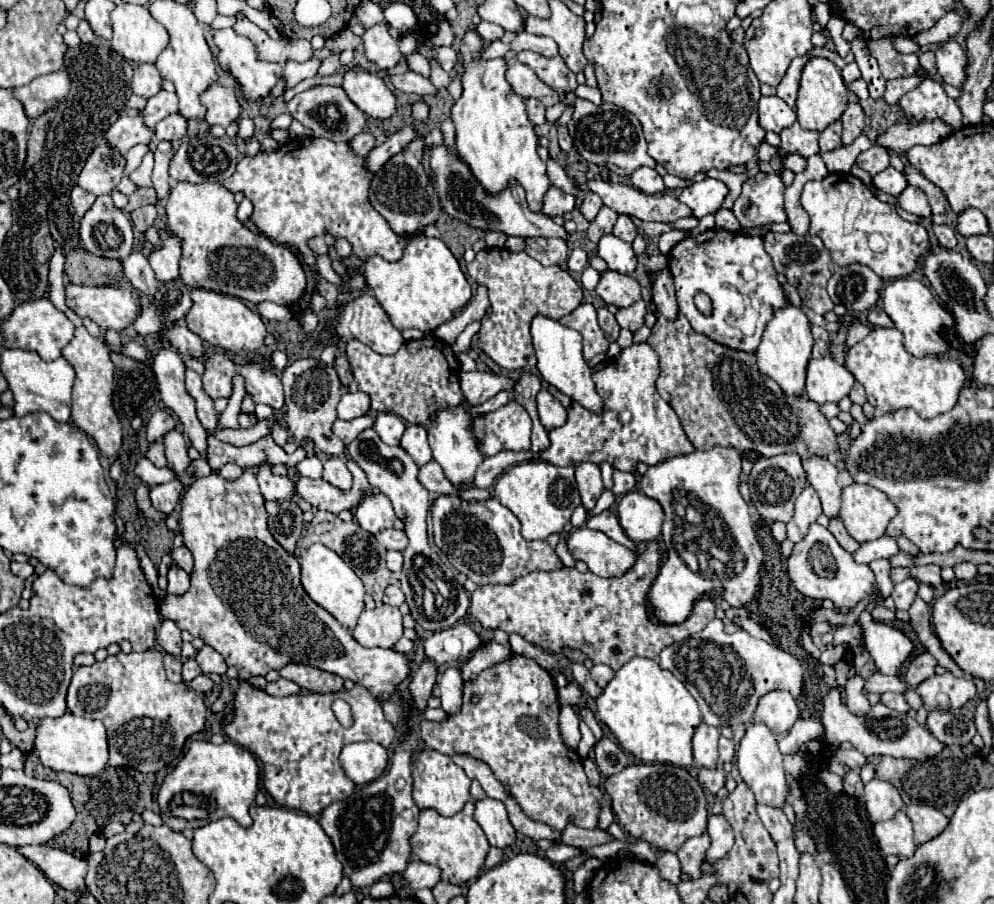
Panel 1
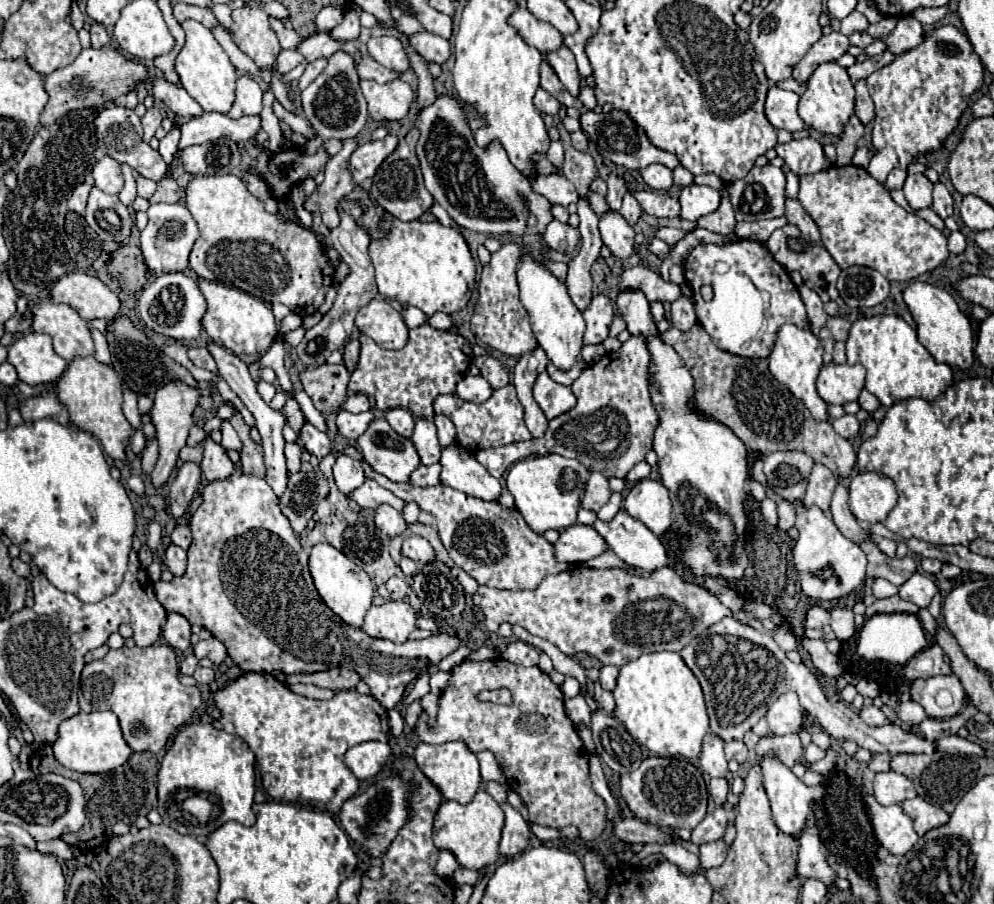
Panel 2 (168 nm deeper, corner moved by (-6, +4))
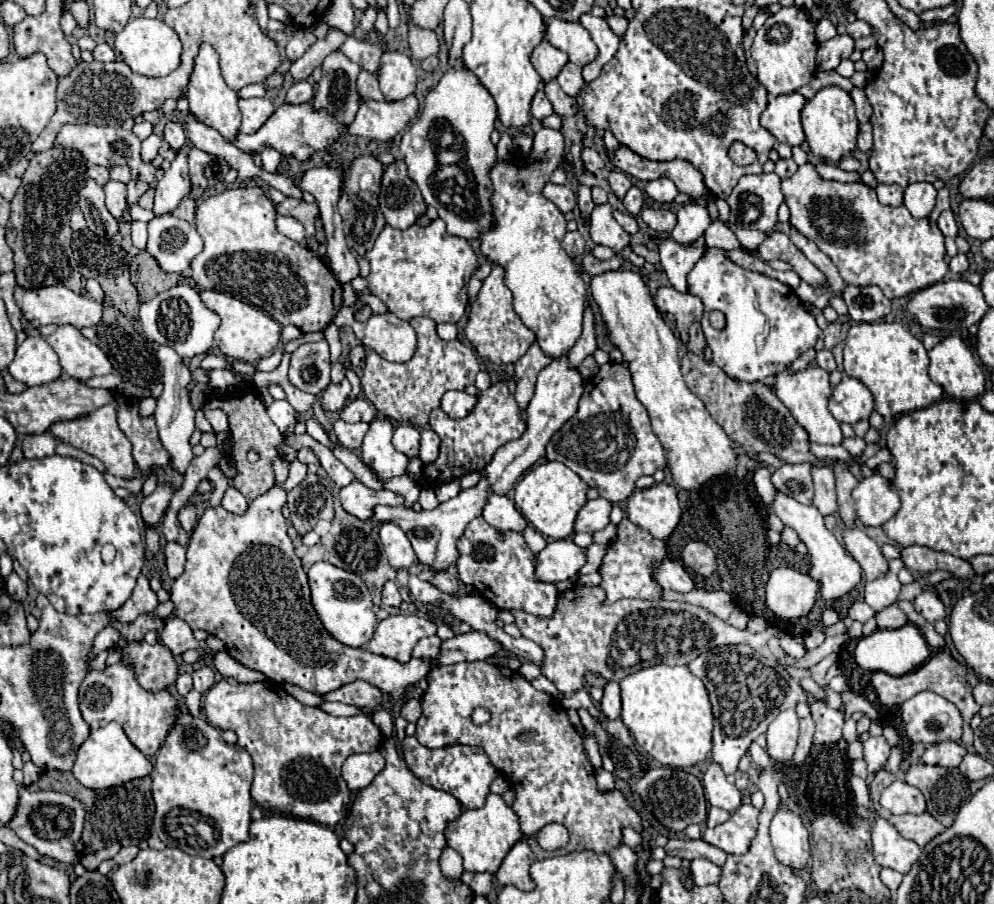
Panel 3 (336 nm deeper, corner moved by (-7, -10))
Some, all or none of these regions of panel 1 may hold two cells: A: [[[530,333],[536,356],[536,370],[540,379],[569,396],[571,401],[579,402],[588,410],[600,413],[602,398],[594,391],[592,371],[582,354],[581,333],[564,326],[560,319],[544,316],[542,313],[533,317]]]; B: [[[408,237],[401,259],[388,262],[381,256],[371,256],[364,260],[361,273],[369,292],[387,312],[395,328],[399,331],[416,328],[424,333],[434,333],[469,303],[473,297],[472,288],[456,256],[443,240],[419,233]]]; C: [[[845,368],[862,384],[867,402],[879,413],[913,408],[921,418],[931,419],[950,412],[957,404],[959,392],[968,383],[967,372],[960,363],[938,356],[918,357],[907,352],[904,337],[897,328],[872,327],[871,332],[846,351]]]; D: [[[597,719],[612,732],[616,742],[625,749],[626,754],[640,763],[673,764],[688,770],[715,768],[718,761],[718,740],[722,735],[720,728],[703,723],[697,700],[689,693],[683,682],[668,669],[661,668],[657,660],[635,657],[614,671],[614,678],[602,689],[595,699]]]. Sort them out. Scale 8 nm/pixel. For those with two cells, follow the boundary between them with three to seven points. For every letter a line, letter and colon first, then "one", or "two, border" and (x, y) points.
A: one
B: one
C: one
D: two, border (702, 723), (696, 728), (691, 739), (693, 767)

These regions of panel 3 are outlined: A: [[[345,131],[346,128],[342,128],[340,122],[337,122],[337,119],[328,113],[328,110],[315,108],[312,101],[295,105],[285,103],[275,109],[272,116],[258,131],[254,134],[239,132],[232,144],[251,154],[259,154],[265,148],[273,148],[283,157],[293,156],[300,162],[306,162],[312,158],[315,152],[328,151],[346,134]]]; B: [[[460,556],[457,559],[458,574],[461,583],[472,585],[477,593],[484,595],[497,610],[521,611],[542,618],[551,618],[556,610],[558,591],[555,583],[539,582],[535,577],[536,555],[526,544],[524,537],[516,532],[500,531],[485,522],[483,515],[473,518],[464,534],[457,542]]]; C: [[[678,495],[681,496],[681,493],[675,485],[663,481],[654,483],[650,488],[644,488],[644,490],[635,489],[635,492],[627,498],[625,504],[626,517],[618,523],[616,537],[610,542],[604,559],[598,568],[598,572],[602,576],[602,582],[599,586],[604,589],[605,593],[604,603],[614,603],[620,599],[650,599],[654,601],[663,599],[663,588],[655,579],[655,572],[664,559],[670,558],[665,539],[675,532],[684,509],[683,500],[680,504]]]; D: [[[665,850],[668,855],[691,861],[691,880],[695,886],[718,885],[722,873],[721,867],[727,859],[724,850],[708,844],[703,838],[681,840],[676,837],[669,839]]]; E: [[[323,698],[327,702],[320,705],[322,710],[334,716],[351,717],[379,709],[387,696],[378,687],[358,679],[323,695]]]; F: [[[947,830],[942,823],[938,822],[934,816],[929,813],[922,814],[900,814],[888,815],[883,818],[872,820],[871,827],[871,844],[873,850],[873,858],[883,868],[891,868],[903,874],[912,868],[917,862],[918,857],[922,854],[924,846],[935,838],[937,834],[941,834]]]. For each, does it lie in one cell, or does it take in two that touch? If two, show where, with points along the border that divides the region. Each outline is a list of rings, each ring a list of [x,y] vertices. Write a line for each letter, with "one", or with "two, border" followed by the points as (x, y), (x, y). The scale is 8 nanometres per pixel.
A: one
B: one
C: two, border (626, 517), (649, 533), (664, 540)
D: two, border (691, 861), (695, 858), (704, 858), (721, 866)
E: two, border (327, 701), (336, 700), (358, 705), (366, 711)
F: two, border (886, 816), (885, 818), (901, 835), (911, 839), (921, 849)

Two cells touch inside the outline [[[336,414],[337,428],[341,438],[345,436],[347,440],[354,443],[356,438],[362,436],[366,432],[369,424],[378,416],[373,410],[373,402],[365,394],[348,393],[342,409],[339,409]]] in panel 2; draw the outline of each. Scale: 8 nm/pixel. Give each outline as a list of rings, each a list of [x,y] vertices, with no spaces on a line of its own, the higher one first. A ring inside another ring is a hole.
[[[348,393],[344,404],[342,404],[342,410],[352,412],[353,414],[365,412],[369,409],[373,409],[373,402],[371,402],[370,398],[365,396],[365,394],[360,393]]]
[[[339,409],[335,414],[337,419],[336,426],[339,429],[341,438],[345,436],[347,440],[351,440],[351,442],[347,443],[354,443],[356,438],[362,436],[366,432],[367,427],[369,427],[369,424],[378,416],[377,412],[373,409],[358,414]]]

